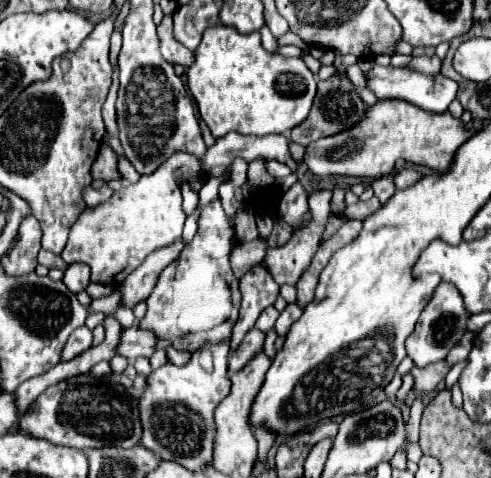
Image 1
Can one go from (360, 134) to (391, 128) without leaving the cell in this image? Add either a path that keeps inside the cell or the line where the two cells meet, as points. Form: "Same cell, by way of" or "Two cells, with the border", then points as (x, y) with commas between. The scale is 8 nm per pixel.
Same cell, by way of (376, 131)

